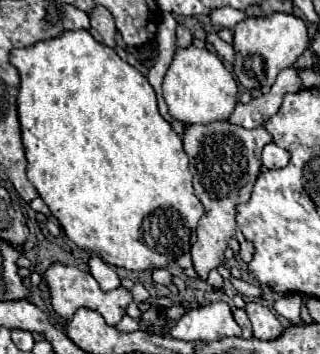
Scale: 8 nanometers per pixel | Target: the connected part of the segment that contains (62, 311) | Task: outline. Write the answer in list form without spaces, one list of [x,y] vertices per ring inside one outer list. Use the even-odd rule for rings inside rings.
[[[51,264],[51,266],[45,270],[43,278],[47,280],[47,286],[49,286],[49,290],[51,290],[51,306],[53,306],[53,310],[55,310],[63,320],[67,320],[67,322],[69,322],[69,318],[75,314],[75,310],[77,310],[79,306],[83,306],[83,308],[89,308],[89,310],[99,312],[109,326],[115,326],[115,324],[123,318],[125,308],[127,308],[127,304],[131,302],[131,292],[125,290],[123,286],[121,286],[121,288],[115,288],[115,290],[111,290],[111,292],[103,292],[103,290],[97,286],[97,280],[95,280],[89,272],[81,272],[81,270],[75,268],[75,266]]]

